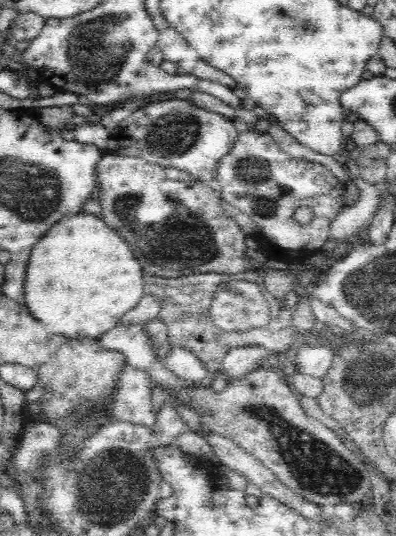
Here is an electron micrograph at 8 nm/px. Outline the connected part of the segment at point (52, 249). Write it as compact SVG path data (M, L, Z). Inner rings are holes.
M85 212L66 214L32 248L24 288L26 307L51 332L70 338L98 338L114 328L126 312L138 305L144 296L143 277L139 261L134 258L120 234L104 223L104 219Z

